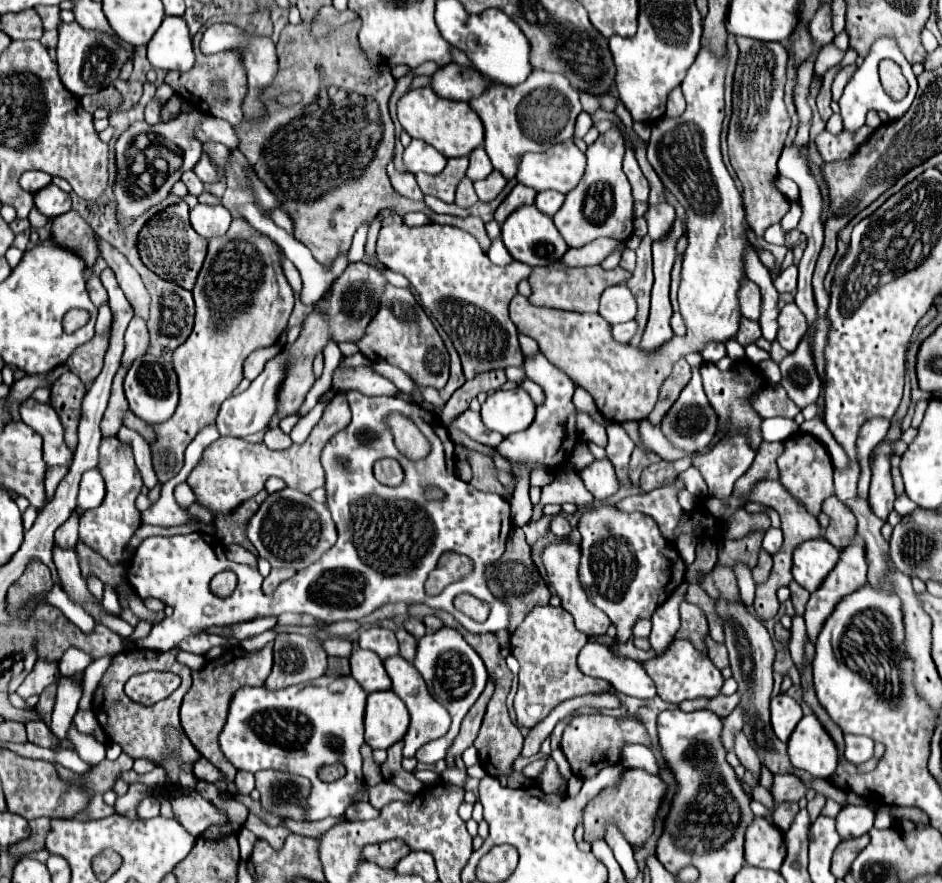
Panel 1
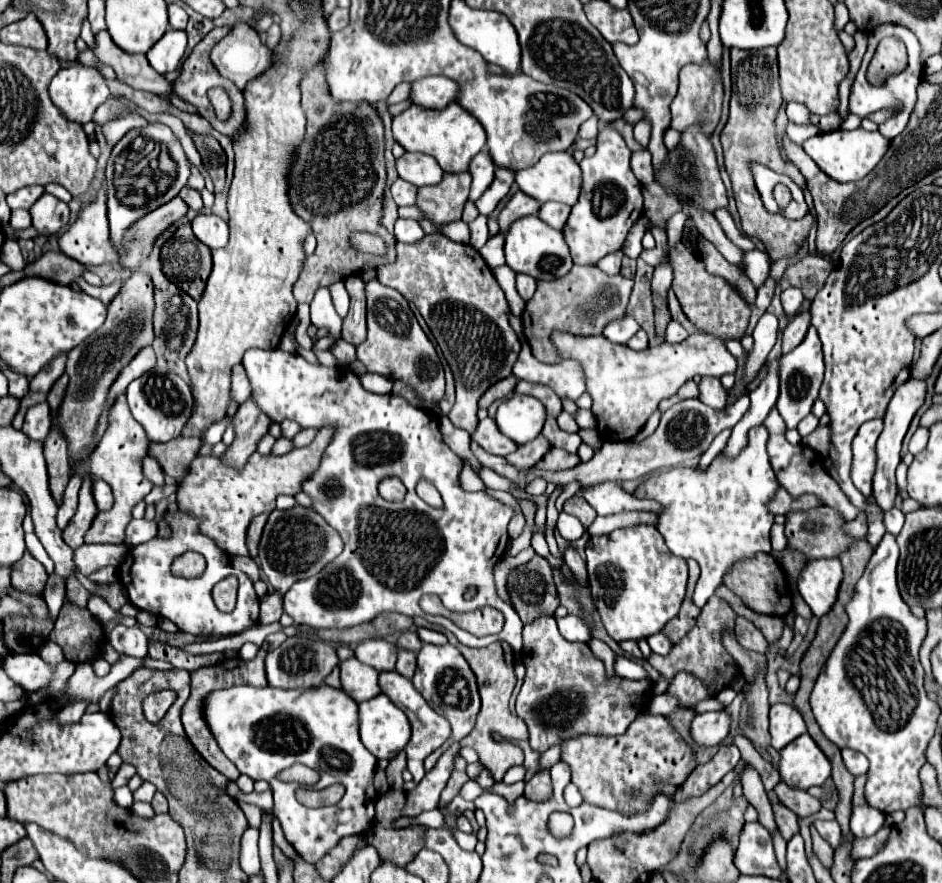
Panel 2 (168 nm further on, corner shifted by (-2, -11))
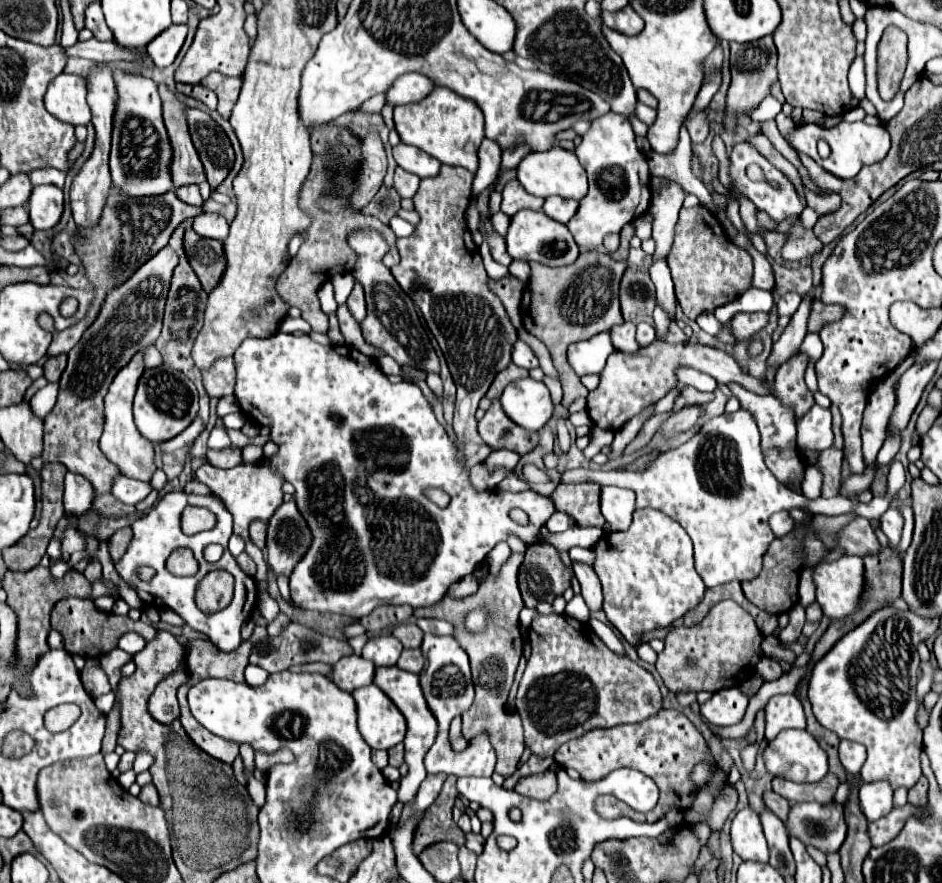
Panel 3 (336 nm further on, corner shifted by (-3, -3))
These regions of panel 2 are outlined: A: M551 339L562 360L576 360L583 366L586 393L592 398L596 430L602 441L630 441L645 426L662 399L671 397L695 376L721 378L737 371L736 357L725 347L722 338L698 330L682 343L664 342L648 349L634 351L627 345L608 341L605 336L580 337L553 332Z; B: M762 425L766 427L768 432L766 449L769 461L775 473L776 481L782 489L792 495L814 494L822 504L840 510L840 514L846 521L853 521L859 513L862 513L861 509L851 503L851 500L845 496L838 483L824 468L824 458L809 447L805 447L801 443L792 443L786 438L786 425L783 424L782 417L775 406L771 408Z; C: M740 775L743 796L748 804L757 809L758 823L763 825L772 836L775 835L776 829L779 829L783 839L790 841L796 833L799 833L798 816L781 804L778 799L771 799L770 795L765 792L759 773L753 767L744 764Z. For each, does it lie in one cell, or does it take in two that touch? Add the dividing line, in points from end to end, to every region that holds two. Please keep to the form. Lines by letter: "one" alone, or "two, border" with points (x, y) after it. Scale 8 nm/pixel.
A: one
B: one
C: two, border (771, 799), (771, 810), (777, 828)

